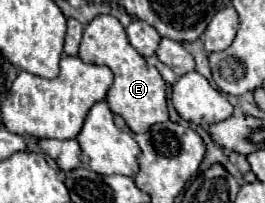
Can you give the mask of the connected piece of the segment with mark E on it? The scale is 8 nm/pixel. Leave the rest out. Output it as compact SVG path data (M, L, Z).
M96 16L86 28L80 44L78 56L88 64L104 64L114 74L114 84L108 90L106 102L110 104L110 110L120 114L128 128L136 132L148 130L152 124L166 122L168 120L168 108L166 108L166 82L160 76L160 72L146 64L146 60L132 48L128 42L126 30L114 16Z

